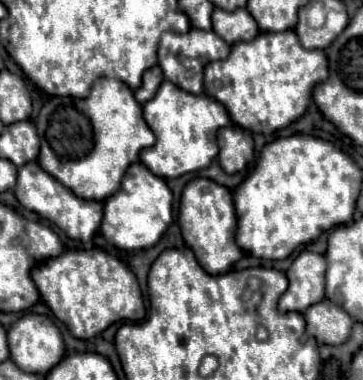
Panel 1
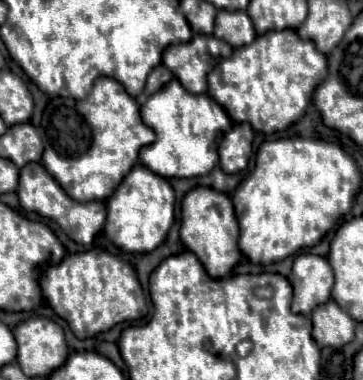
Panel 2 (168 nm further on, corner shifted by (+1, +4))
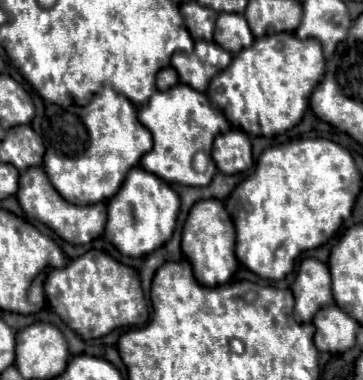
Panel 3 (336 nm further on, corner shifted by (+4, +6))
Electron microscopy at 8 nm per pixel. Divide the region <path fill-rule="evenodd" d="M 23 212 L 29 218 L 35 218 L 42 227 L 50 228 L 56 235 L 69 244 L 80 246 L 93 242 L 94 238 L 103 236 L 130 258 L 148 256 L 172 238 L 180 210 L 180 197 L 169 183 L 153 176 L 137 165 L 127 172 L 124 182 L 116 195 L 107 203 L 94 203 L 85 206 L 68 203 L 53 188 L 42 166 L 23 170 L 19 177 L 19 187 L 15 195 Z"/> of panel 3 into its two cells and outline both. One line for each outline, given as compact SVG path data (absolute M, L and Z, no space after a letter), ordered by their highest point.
M137 165L127 172L120 189L111 200L107 200L106 205L103 238L116 246L123 257L143 259L172 238L181 201L169 183Z
M42 166L23 170L19 177L19 187L15 195L23 212L29 218L35 218L42 227L50 228L56 235L69 244L80 246L93 242L94 238L103 235L107 217L107 205L94 203L85 206L68 203L63 196L53 188Z

